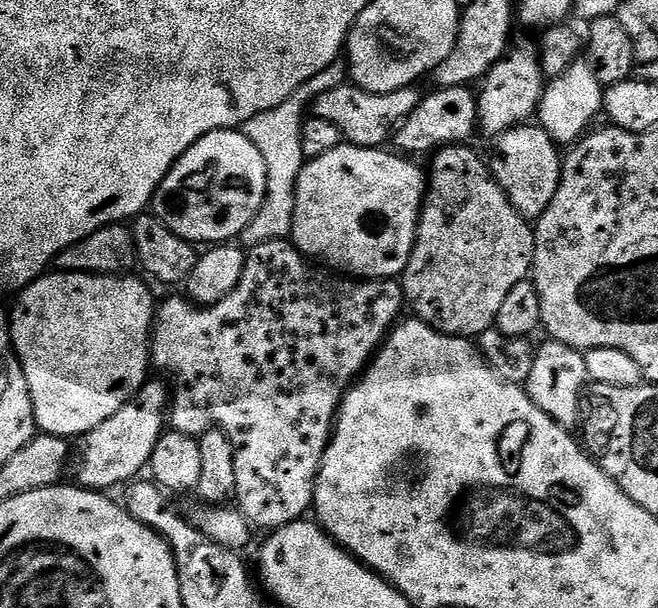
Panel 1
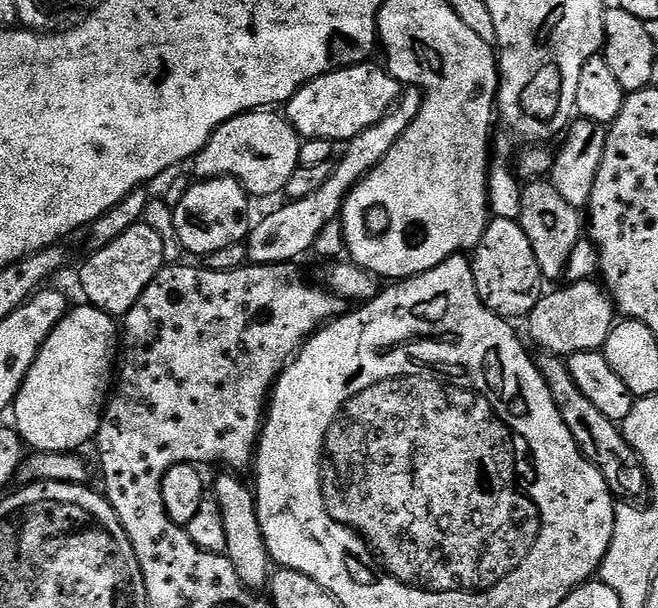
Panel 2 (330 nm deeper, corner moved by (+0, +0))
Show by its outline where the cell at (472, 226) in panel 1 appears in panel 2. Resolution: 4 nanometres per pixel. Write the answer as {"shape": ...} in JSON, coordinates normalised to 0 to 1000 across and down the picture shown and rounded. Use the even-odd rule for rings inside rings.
{"shape":[[[778,359],[743,360],[716,431],[726,484],[745,512],[767,523],[796,523],[812,510],[824,485],[824,456],[812,405],[805,405],[805,391],[799,391],[789,365]]]}

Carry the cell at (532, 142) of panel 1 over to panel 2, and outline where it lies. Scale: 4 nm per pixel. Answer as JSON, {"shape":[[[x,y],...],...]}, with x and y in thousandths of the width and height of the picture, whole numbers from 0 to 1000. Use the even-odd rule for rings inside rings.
{"shape":[[[831,294],[798,301],[793,309],[793,345],[787,365],[812,405],[812,424],[818,424],[818,444],[828,462],[851,461],[866,424],[866,411],[884,391],[884,355]]]}

